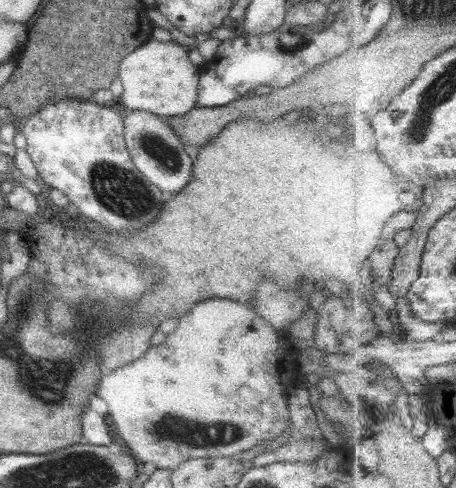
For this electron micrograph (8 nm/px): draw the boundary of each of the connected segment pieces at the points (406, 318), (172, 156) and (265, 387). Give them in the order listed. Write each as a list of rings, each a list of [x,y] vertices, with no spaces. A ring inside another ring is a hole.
[[[408,297],[399,298],[396,310],[400,320],[399,330],[403,340],[430,341],[436,339],[434,323],[413,318],[411,301]]]
[[[122,110],[122,135],[135,168],[163,195],[180,192],[191,179],[192,161],[183,151],[183,143],[165,119],[140,110]]]
[[[211,298],[211,300],[203,300],[197,302],[191,310],[187,310],[187,314],[183,314],[179,318],[177,330],[173,330],[165,342],[161,342],[159,346],[150,345],[143,353],[143,356],[136,358],[131,364],[126,364],[112,370],[109,374],[101,375],[94,394],[101,398],[107,405],[105,414],[109,415],[113,426],[115,426],[115,434],[123,440],[123,444],[133,452],[133,458],[137,460],[142,468],[154,467],[156,469],[175,469],[184,460],[190,458],[213,458],[213,457],[231,457],[241,454],[243,451],[261,444],[272,441],[282,431],[285,430],[287,421],[289,421],[289,411],[285,408],[285,400],[283,400],[283,386],[279,384],[277,378],[273,378],[273,374],[269,372],[267,366],[271,366],[275,360],[277,368],[283,362],[283,350],[279,348],[279,342],[282,331],[270,326],[261,316],[257,315],[253,310],[249,310],[247,306],[241,306],[237,302],[231,300],[223,300],[223,298]]]

